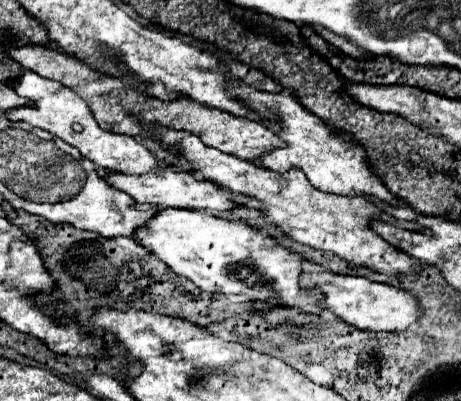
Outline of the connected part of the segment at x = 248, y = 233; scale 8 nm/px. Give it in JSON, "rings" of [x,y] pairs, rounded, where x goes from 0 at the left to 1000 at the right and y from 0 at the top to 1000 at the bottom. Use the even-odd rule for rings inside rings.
{"rings":[[[360,519],[304,569],[295,594],[321,628],[360,653],[382,683],[416,698],[434,723],[529,733],[542,738],[547,753],[646,768],[659,783],[694,783],[703,773],[698,728],[651,718],[659,643],[603,608],[581,579],[568,579],[534,554],[469,544],[443,524]]]}

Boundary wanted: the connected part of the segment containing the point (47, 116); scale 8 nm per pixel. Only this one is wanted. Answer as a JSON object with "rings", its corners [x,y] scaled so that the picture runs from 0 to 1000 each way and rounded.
{"rings":[[[48,180],[48,190],[26,209],[26,219],[43,239],[65,244],[78,259],[78,269],[65,269],[65,264],[35,269],[35,274],[13,279],[9,289],[17,289],[22,299],[61,304],[61,309],[69,309],[78,319],[91,319],[100,329],[113,329],[117,339],[134,344],[152,364],[169,369],[174,384],[182,384],[191,399],[200,399],[217,424],[304,439],[304,434],[338,429],[347,419],[343,394],[321,369],[312,369],[308,359],[299,359],[291,344],[269,339],[269,334],[243,334],[243,329],[221,324],[208,309],[208,299],[204,299],[191,259],[165,229],[156,229],[152,219],[143,219],[139,209],[130,209],[121,200],[91,195],[91,190],[74,185],[74,180]]]}

